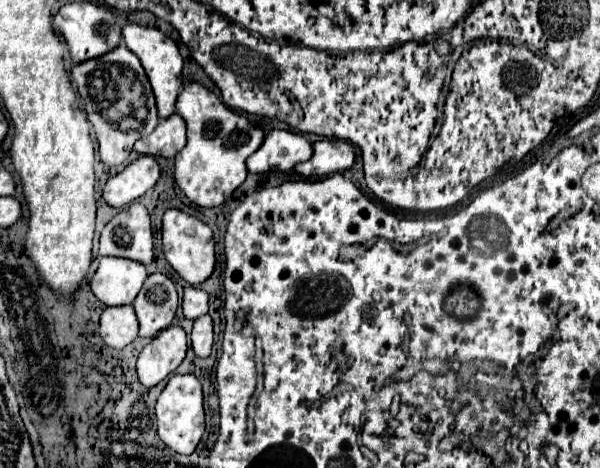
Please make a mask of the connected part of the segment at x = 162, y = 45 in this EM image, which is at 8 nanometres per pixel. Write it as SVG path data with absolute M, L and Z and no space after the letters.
M130 23L122 29L122 41L142 61L142 67L144 67L144 71L150 79L152 91L156 95L158 115L162 119L170 117L174 113L174 103L176 103L178 89L180 89L180 83L182 83L182 57L178 53L178 45L170 37L160 33L158 29L150 29L150 27L134 25L134 23Z

